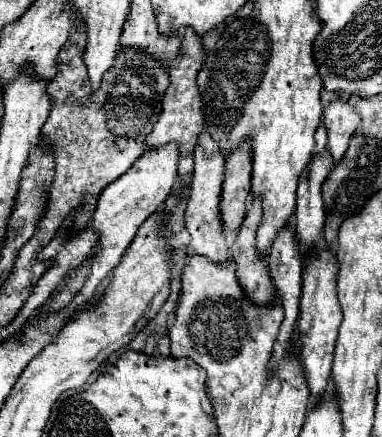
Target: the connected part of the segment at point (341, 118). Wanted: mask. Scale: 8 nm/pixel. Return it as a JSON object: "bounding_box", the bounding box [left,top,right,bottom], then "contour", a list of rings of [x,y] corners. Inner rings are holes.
{"bounding_box":[323,98,361,162],"contour":[[[339,98],[325,108],[323,122],[329,134],[327,148],[331,150],[335,162],[339,162],[349,146],[351,136],[361,124],[361,116],[357,116],[357,110],[347,102],[347,98]]]}

